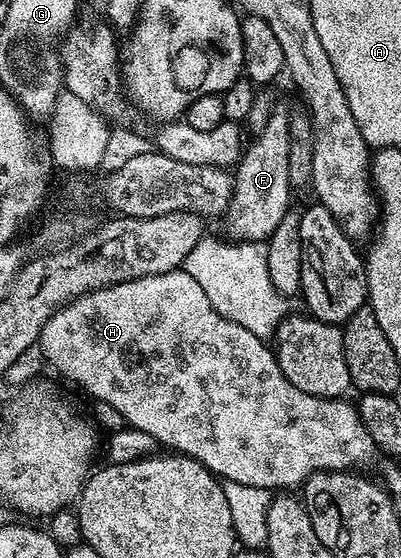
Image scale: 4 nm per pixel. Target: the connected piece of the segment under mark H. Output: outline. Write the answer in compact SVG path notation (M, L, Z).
M184 268L172 269L163 275L147 275L139 279L108 285L69 301L56 309L41 329L39 353L42 358L46 357L63 376L70 377L71 380L82 385L91 396L95 397L96 402L113 407L126 426L149 432L158 446L166 445L169 448L166 450L193 457L199 463L206 465L218 478L233 480L236 484L247 484L248 487L270 491L289 491L292 490L289 489L292 485L300 486L313 473L318 473L322 469L361 471L366 468L364 465L371 464L379 457L371 435L367 435L367 427L363 427L359 419L356 404L348 405L345 402L347 400L336 397L316 397L313 394L305 394L294 384L289 383L283 371L280 370L279 363L274 357L274 350L267 344L266 338L251 335L247 327L239 327L239 323L219 315L219 311L211 307L211 299L203 295L203 287L199 287L199 283L195 283L195 279L185 273Z

